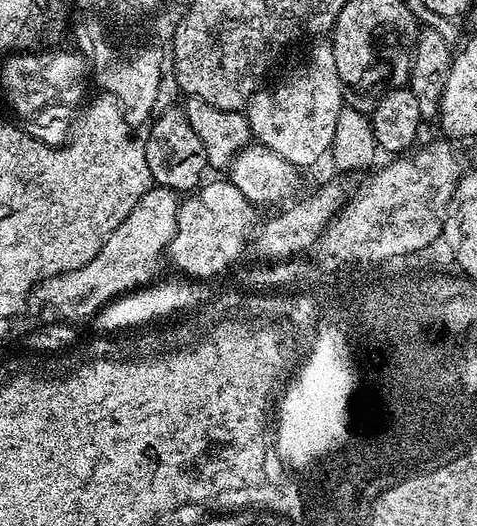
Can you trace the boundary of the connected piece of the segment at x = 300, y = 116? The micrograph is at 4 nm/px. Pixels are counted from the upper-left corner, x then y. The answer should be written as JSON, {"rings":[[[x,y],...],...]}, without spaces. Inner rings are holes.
{"rings":[[[327,42],[312,43],[315,45],[307,61],[276,88],[264,87],[254,92],[245,109],[252,137],[300,170],[306,170],[330,153],[333,130],[337,130],[337,118],[345,106],[345,89],[337,74],[335,49],[330,43],[323,43]]]}

